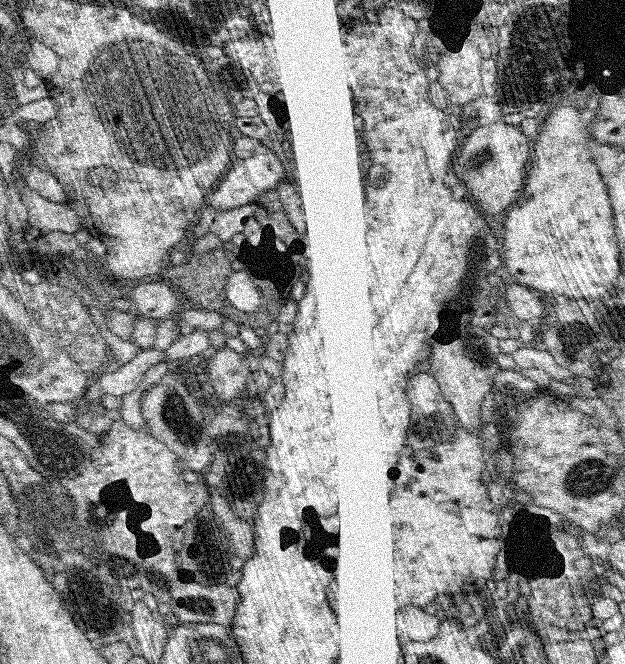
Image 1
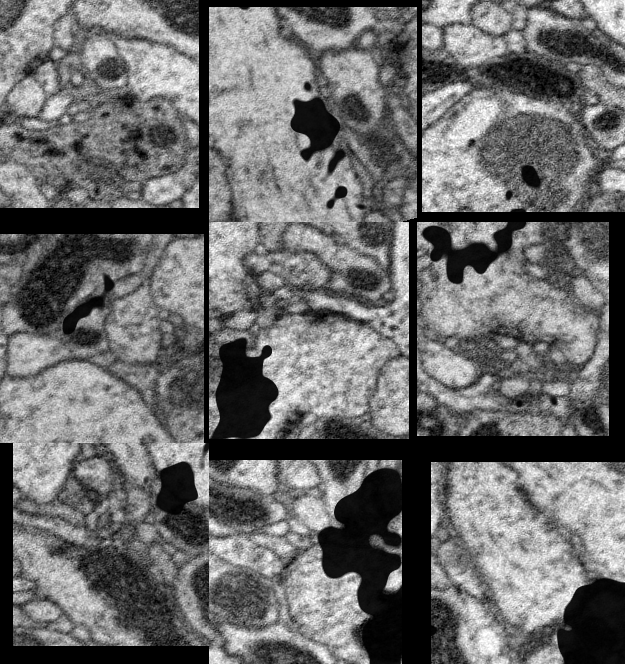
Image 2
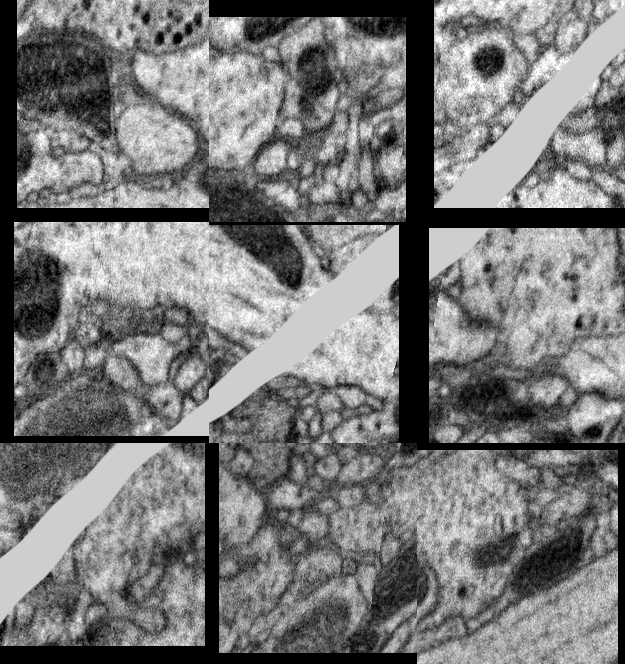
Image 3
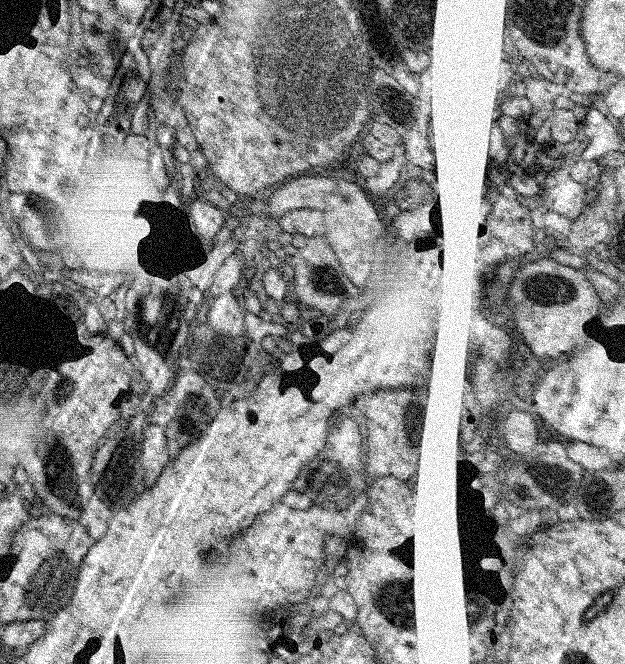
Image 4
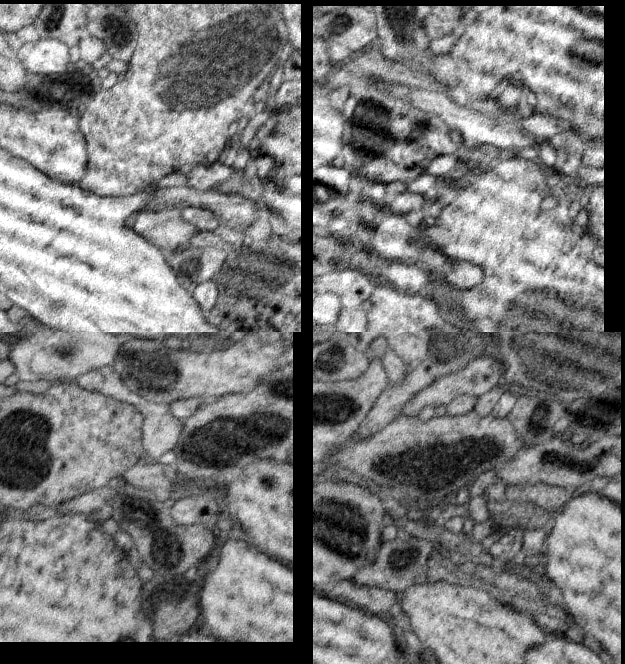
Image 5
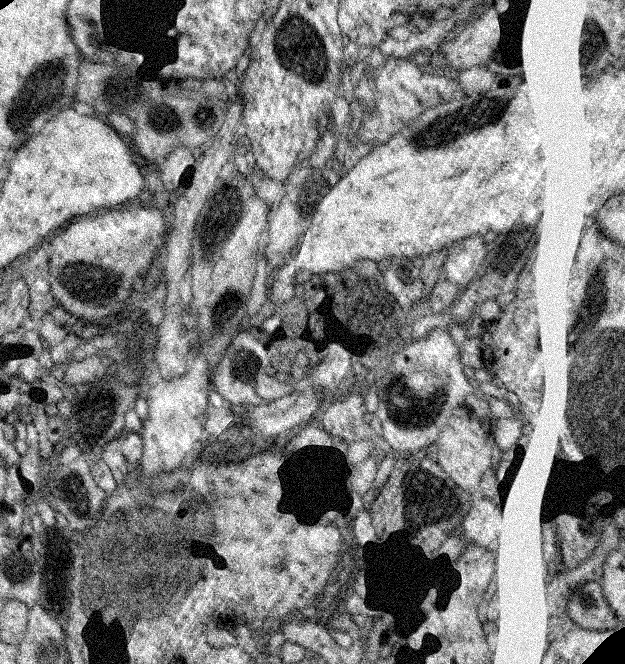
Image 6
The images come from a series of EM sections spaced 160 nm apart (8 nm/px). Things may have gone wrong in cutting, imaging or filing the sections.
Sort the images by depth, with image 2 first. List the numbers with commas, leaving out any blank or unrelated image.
2, 5, 6, 4, 1, 3

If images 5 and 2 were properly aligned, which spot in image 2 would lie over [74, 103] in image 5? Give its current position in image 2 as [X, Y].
[347, 428]

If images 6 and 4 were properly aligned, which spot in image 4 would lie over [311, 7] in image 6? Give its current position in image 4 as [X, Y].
[408, 651]

